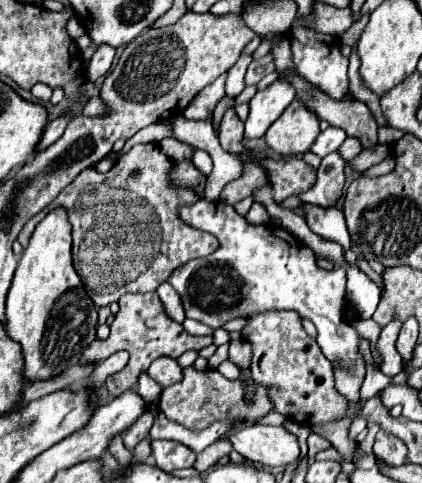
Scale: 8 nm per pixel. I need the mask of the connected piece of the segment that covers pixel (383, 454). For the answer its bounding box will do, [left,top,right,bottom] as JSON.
[374,430,406,466]

